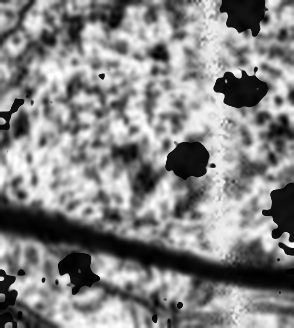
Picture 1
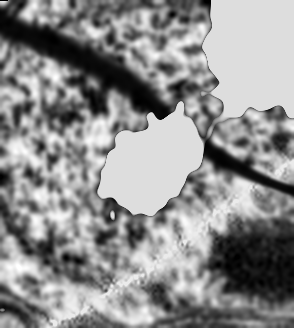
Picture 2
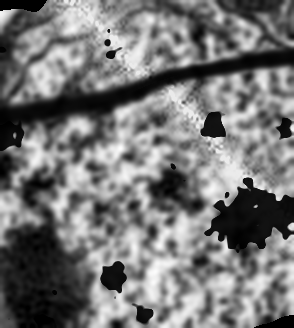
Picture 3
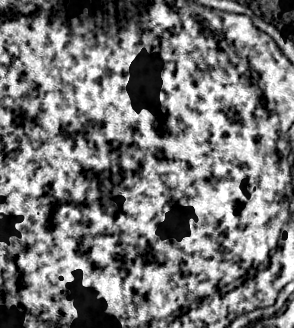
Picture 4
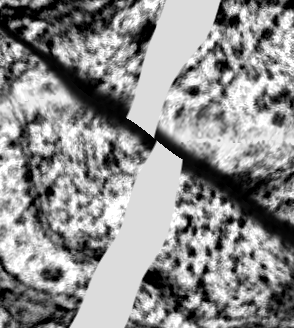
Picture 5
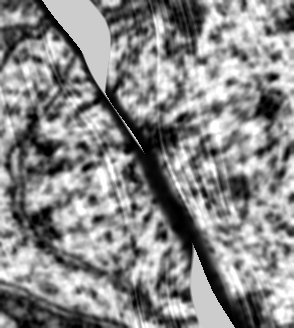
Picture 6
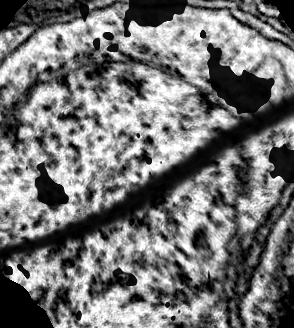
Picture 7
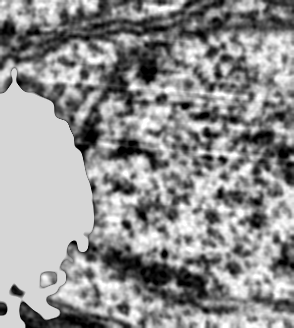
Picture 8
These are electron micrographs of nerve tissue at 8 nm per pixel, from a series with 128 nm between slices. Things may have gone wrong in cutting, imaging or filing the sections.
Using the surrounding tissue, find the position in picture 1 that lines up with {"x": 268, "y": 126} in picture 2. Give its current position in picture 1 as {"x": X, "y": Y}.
{"x": 278, "y": 102}

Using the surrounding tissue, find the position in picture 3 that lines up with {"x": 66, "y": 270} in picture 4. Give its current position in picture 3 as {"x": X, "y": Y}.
{"x": 267, "y": 154}

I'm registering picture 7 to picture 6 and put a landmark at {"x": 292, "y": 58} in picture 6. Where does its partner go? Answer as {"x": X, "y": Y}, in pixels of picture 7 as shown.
{"x": 113, "y": 322}

